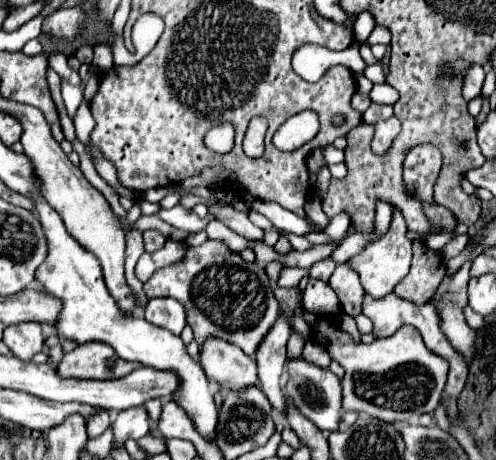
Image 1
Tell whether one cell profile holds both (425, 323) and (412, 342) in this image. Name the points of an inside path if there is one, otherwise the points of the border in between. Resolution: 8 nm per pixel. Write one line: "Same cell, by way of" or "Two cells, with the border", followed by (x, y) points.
Two cells, with the border (375, 338), (391, 337), (404, 325), (415, 327), (420, 332), (426, 347), (430, 351), (440, 354), (449, 363), (443, 400)

